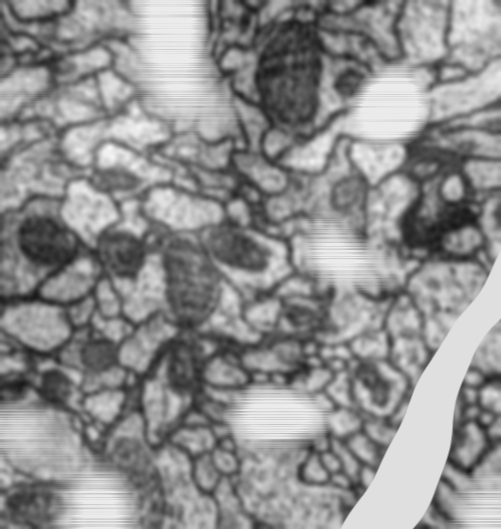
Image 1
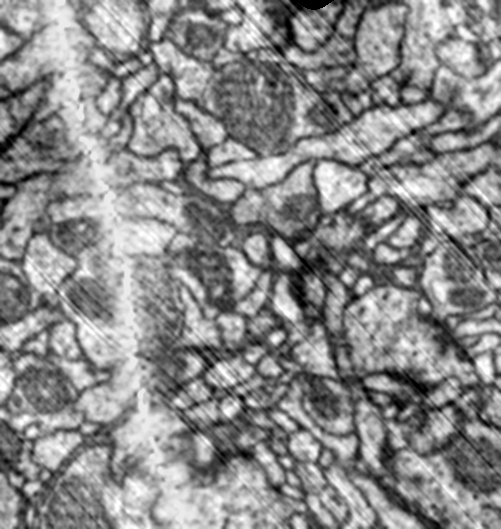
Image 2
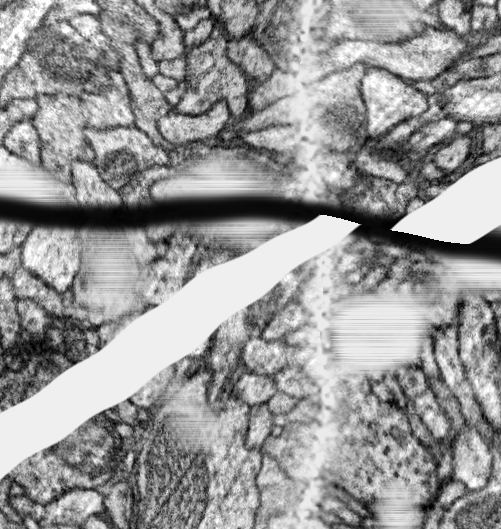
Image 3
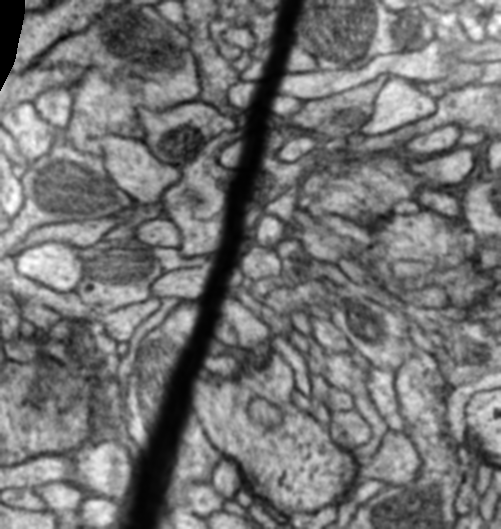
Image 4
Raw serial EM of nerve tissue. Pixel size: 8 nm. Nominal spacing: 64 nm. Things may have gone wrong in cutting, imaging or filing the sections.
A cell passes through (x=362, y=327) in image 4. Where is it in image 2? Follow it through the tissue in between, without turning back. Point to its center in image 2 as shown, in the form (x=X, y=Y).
(x=338, y=418)

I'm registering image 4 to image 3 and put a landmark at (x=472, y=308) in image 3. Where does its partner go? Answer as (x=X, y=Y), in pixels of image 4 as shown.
(x=412, y=355)

